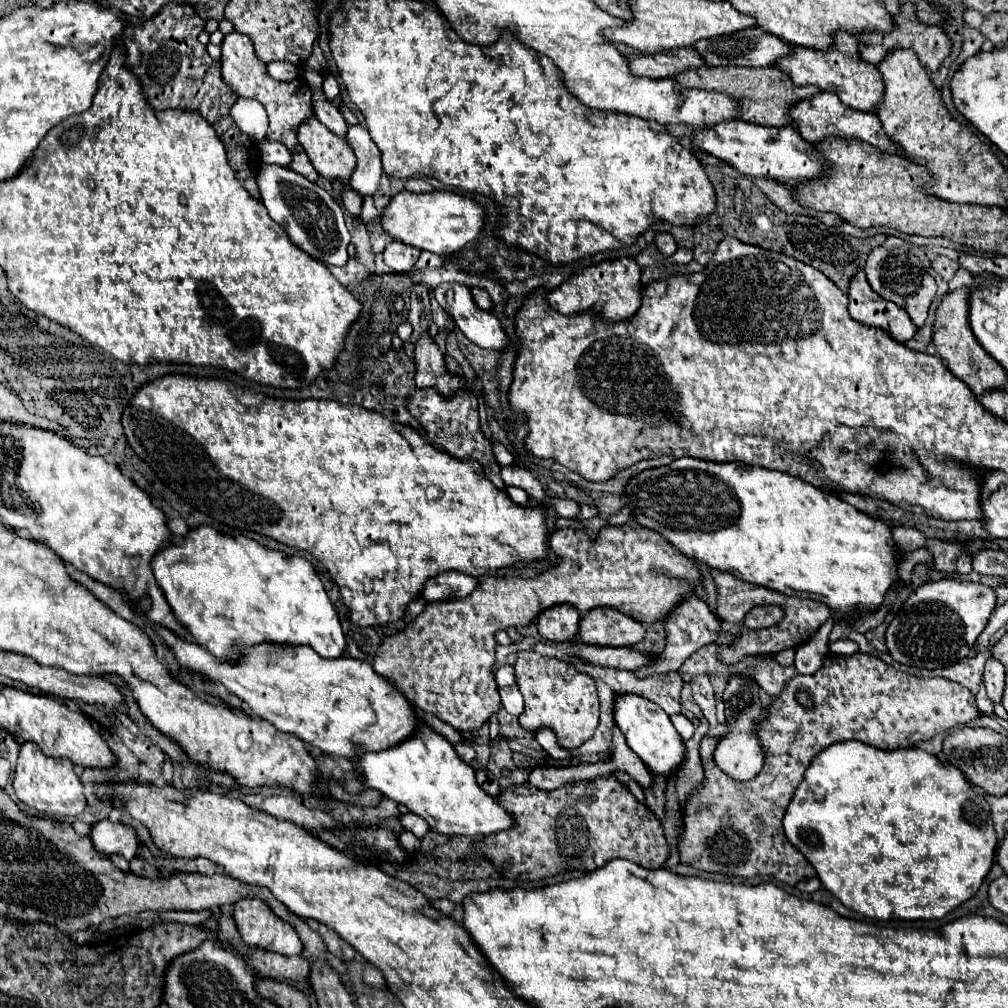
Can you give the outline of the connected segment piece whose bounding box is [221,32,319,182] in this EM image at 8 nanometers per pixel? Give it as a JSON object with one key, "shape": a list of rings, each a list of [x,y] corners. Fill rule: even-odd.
{"shape":[[[231,32],[229,36],[225,36],[223,40],[223,56],[221,56],[221,72],[225,78],[225,84],[229,84],[231,88],[235,88],[239,92],[239,96],[249,96],[255,98],[257,102],[261,102],[267,110],[269,116],[269,130],[267,130],[267,138],[273,138],[277,142],[283,142],[287,146],[287,150],[291,152],[291,162],[289,168],[303,174],[309,182],[317,182],[319,174],[315,172],[315,168],[311,166],[311,162],[305,158],[305,152],[301,148],[301,144],[297,142],[297,128],[301,122],[305,122],[307,118],[315,116],[313,112],[313,104],[311,104],[311,86],[307,82],[293,80],[293,82],[279,82],[273,80],[271,76],[267,76],[265,70],[265,62],[261,62],[255,56],[255,48],[251,44],[251,38],[239,32]]]}

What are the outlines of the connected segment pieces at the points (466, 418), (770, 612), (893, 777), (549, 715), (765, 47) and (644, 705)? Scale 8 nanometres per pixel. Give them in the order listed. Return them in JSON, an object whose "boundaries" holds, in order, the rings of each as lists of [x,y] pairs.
{"boundaries":[[[[415,390],[405,400],[407,410],[413,418],[419,420],[419,424],[425,428],[427,438],[433,446],[439,446],[441,450],[449,452],[451,456],[459,456],[461,460],[479,460],[485,468],[485,476],[495,484],[495,478],[499,476],[499,464],[493,456],[491,442],[481,432],[479,424],[479,412],[477,412],[477,398],[467,390],[457,390],[457,394],[451,400],[443,400],[437,392],[431,390]]],[[[755,606],[747,612],[747,628],[769,628],[783,618],[783,610],[775,606]]],[[[855,740],[831,744],[811,762],[809,770],[805,772],[805,780],[799,784],[799,788],[789,804],[789,812],[785,814],[783,826],[785,826],[787,838],[813,864],[813,868],[817,870],[817,874],[827,890],[831,890],[847,908],[851,908],[863,916],[877,918],[877,920],[889,920],[889,918],[937,920],[937,918],[943,918],[947,912],[951,912],[953,908],[957,908],[959,904],[963,904],[971,896],[975,896],[975,892],[983,884],[983,878],[991,870],[993,854],[995,854],[995,846],[997,846],[995,826],[993,826],[993,820],[989,814],[989,804],[985,802],[985,796],[981,796],[975,790],[975,786],[969,784],[955,766],[941,764],[937,756],[933,756],[921,748],[903,748],[903,750],[891,752],[891,750],[871,748],[871,746],[855,742]]],[[[527,650],[517,654],[515,676],[519,692],[525,698],[525,710],[519,716],[519,722],[525,730],[535,732],[543,726],[551,728],[557,734],[561,748],[577,748],[593,736],[599,722],[599,696],[597,684],[589,674],[579,672],[565,660]]],[[[757,26],[739,30],[733,34],[723,34],[717,38],[703,38],[703,40],[697,40],[691,48],[703,58],[705,66],[753,66],[753,68],[771,66],[777,58],[787,56],[787,52],[791,50],[789,44],[785,44],[777,36],[763,32]]],[[[621,694],[621,696],[615,696],[613,714],[615,714],[615,724],[625,734],[629,748],[647,764],[647,768],[653,774],[671,778],[679,770],[679,766],[685,762],[687,748],[685,748],[683,738],[673,728],[669,716],[663,712],[661,706],[637,694]]]]}

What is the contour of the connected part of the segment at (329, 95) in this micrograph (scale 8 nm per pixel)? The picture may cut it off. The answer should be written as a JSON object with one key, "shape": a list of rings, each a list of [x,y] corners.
{"shape":[[[325,72],[322,75],[322,79],[323,79],[322,90],[326,98],[332,100],[338,97],[340,94],[340,88],[335,77],[331,73]]]}

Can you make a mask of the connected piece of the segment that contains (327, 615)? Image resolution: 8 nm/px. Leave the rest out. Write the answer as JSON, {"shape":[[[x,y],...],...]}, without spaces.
{"shape":[[[199,526],[185,536],[183,544],[171,544],[157,552],[151,566],[175,618],[193,634],[195,642],[219,658],[219,662],[235,664],[241,660],[241,650],[255,644],[309,646],[321,658],[339,658],[345,652],[347,642],[339,616],[323,582],[305,558],[289,558],[279,550],[263,548],[247,536],[227,536],[213,526]]]}

